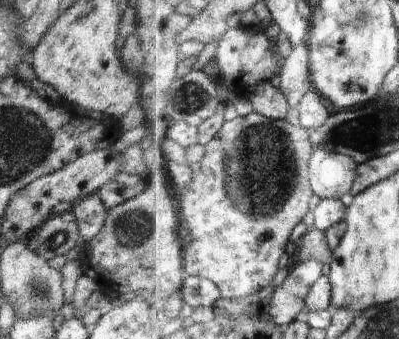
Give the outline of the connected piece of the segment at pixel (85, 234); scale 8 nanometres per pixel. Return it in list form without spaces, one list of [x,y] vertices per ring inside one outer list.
[[[97,193],[72,204],[71,212],[76,217],[80,239],[86,244],[102,230],[108,216],[108,210]]]

